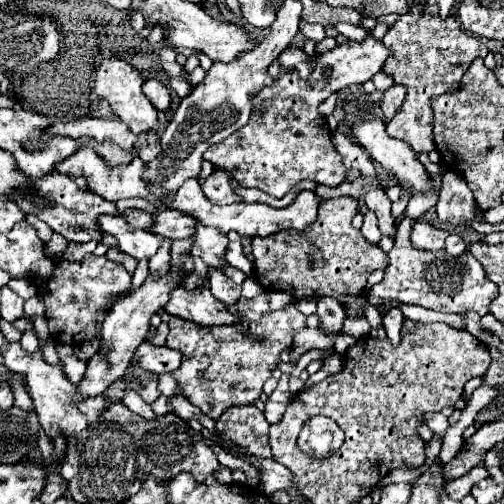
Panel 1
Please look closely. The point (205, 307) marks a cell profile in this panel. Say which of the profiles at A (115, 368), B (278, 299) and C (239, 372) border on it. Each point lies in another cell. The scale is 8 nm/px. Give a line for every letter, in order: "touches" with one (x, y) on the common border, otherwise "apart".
A: touches (170, 295)
B: apart
C: touches (218, 324)

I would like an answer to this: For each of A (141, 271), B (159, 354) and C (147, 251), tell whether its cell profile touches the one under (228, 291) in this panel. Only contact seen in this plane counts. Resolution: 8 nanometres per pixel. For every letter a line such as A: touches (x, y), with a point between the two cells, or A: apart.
A: apart
B: apart
C: apart

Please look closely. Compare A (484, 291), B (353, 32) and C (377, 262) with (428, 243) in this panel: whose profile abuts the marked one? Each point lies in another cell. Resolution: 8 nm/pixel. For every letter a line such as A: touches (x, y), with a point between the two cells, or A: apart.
A: touches (418, 248)
B: apart
C: apart

